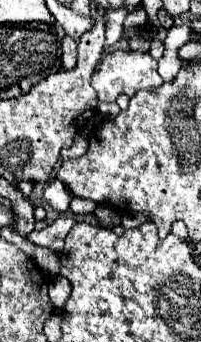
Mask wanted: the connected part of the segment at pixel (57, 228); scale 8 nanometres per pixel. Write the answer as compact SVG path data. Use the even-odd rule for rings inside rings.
M58 217L54 223L50 223L46 229L42 231L32 231L30 235L26 235L26 239L30 239L32 243L40 245L40 247L48 247L52 251L62 251L64 247L64 239L68 235L68 231L76 225L76 221L72 217Z

